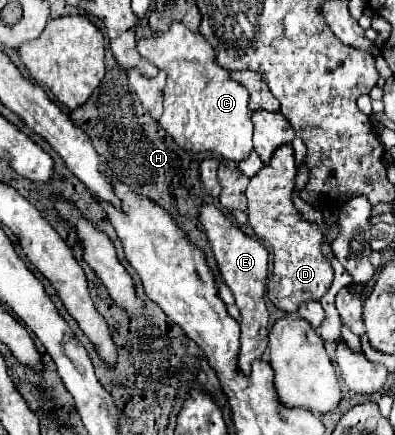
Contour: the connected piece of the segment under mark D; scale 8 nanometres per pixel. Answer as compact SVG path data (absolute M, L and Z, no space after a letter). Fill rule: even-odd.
M281 145L271 163L251 177L247 187L247 215L255 235L273 247L273 275L267 285L267 297L285 313L295 313L303 301L319 301L333 283L333 267L321 253L323 233L317 223L309 223L293 205L291 187L295 179L293 147Z

